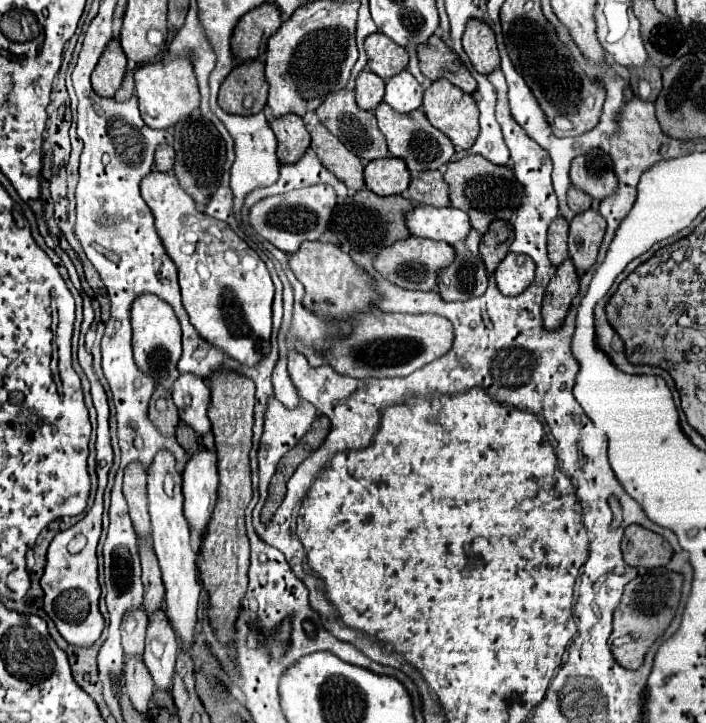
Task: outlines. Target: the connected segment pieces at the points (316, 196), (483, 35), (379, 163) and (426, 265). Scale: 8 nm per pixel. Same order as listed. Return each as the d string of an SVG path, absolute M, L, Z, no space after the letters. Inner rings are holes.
M327 185L295 189L283 195L261 199L257 205L251 207L249 223L261 237L271 241L277 249L285 253L295 253L303 241L317 241L325 233L335 205L337 205L337 195Z
M471 19L463 33L463 49L477 73L489 75L499 65L499 53L493 31L483 23Z
M383 157L365 167L365 185L377 195L399 195L409 187L409 171L403 159Z
M409 237L409 239L393 243L391 247L385 247L375 259L375 269L385 279L389 279L391 283L395 283L403 289L433 291L439 285L439 273L445 267L449 267L453 261L455 261L455 249L449 243L433 241L433 239L421 239L421 237Z

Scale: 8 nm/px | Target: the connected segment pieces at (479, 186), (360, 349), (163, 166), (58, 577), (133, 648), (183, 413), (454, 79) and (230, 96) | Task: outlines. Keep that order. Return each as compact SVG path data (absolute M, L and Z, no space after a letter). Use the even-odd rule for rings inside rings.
M465 155L459 161L447 163L445 181L449 183L451 207L465 211L471 219L473 229L477 229L479 233L485 233L497 219L509 221L523 199L523 187L515 179L513 169L507 165L493 165L479 155Z
M375 313L357 315L353 321L353 333L335 343L327 357L321 359L313 353L313 349L307 349L303 345L297 345L299 351L303 351L311 365L329 363L335 367L335 371L351 377L405 377L417 371L419 367L425 367L427 363L443 357L453 347L453 325L449 319L439 315L403 315L403 313L385 313L385 317L377 319Z
M163 145L159 147L159 151L155 153L155 169L161 173L171 173L173 171L173 163L175 163L175 153L171 145Z
M75 525L69 531L61 531L55 535L55 539L49 545L47 551L47 565L45 573L41 577L41 587L45 591L45 613L53 619L57 625L57 631L63 635L63 639L77 647L91 647L105 629L105 619L99 611L99 573L97 573L97 543L101 537L101 531L73 531ZM75 535L85 535L87 545L79 553L69 553L67 545Z
M137 609L135 621L137 621L137 627L131 633L123 631L123 651L125 651L125 655L143 655L145 631L147 631L149 619L147 619L147 615L143 615L141 609Z
M179 375L173 385L173 401L179 409L179 417L187 423L197 435L211 433L211 423L207 417L211 393L203 379L195 375Z
M431 35L427 43L417 45L417 57L421 73L435 81L439 77L449 79L453 85L461 87L465 93L473 93L475 79L467 71L467 67L459 61L459 57L437 37Z
M245 61L237 65L221 83L219 89L219 107L227 113L237 115L255 115L267 103L267 81L263 75L265 61ZM247 95L253 95L253 107L245 109L243 101Z

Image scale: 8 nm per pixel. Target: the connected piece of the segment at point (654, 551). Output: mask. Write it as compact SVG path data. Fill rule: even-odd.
M629 525L621 543L623 557L633 567L663 567L673 557L671 545L657 533L641 527Z

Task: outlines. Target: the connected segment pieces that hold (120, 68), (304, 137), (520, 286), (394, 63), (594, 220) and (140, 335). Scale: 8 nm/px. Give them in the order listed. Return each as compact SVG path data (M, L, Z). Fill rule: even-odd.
M111 41L107 53L101 55L91 77L95 93L99 97L113 97L125 77L125 67L127 67L127 57L123 55L119 41Z
M285 115L271 123L271 129L279 141L277 159L281 165L291 165L301 159L301 155L311 145L311 135L299 115Z
M507 253L507 257L499 263L495 271L497 287L503 295L519 295L523 293L535 277L535 261L527 255Z
M373 33L365 39L365 53L367 53L367 67L377 73L381 79L389 79L391 75L403 71L407 67L409 55L397 43L391 43L387 35Z
M593 209L583 215L575 215L569 223L569 257L573 259L579 275L593 267L603 235L605 219Z
M141 295L139 299L135 299L131 307L131 325L133 325L133 357L137 367L147 377L155 379L157 385L171 389L173 377L177 377L177 361L181 357L181 327L173 309L153 295Z

